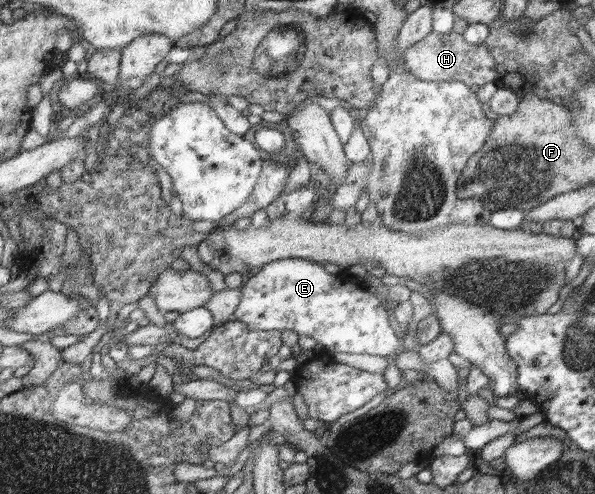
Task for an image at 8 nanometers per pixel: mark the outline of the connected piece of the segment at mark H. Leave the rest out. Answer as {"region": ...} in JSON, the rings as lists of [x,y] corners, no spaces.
{"region":[[[433,31],[415,46],[405,49],[403,68],[407,74],[425,82],[461,81],[467,86],[481,87],[497,79],[497,62],[491,56],[487,45],[471,46],[463,35],[455,33],[437,34]]]}

